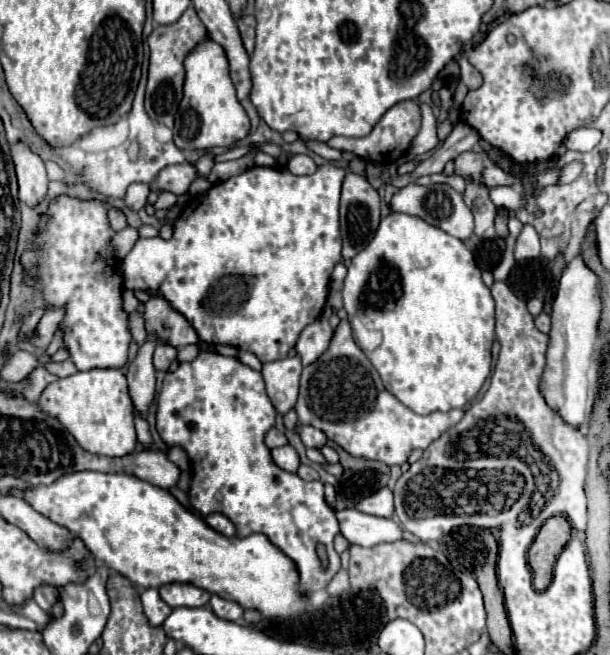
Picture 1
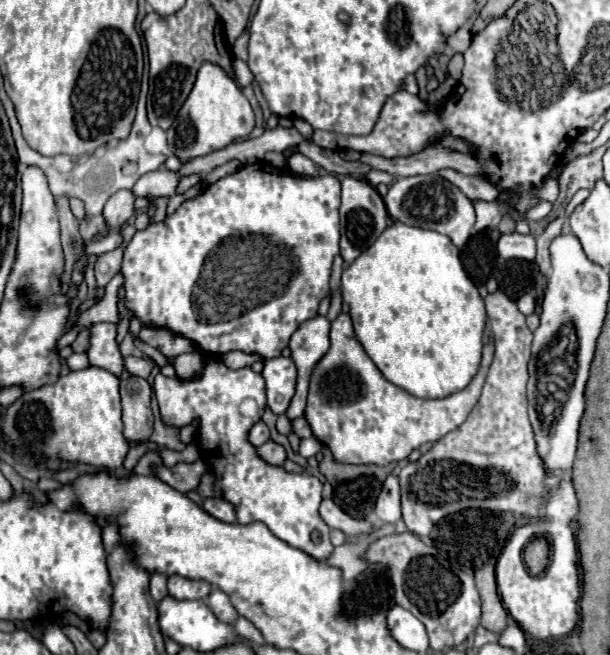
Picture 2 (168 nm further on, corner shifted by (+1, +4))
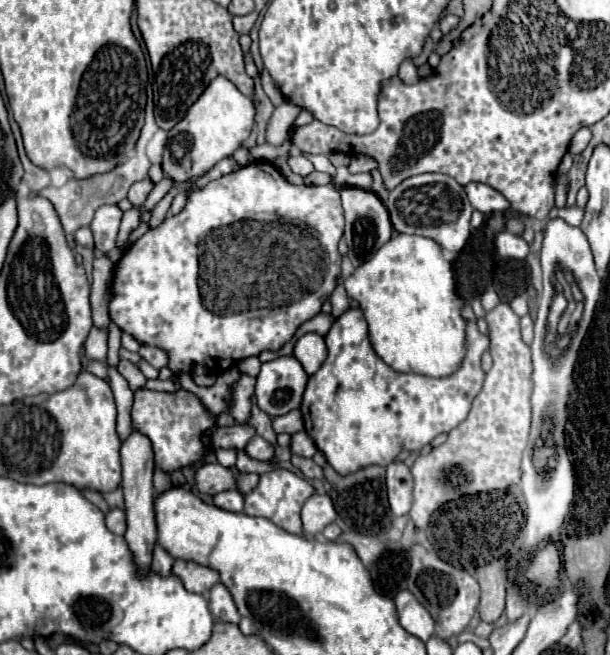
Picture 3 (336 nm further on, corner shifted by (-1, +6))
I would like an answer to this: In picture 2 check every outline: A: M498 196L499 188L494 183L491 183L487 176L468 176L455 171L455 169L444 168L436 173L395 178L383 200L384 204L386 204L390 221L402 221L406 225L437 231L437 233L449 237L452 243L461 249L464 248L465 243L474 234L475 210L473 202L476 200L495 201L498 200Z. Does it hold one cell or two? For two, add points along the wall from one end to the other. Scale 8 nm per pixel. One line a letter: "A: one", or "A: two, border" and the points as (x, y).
A: two, border (436, 174), (452, 182), (473, 201)

